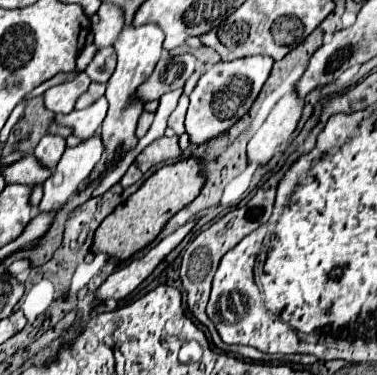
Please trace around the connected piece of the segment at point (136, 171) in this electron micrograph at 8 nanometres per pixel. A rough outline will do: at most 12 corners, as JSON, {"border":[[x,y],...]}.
{"border":[[175,137],[147,145],[121,179],[123,187],[139,181],[153,165],[179,159]]}

